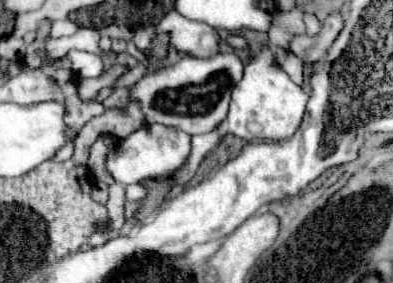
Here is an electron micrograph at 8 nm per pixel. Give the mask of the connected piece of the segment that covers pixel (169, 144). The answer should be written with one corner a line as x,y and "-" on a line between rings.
157,123
143,125
141,129
133,131
129,137
121,139
117,147
107,153
105,169
117,183
123,183
123,185
141,183
147,179
165,179
165,177
171,177
173,171
181,167
181,163
189,157
189,151
191,151
189,133
167,125
157,125

